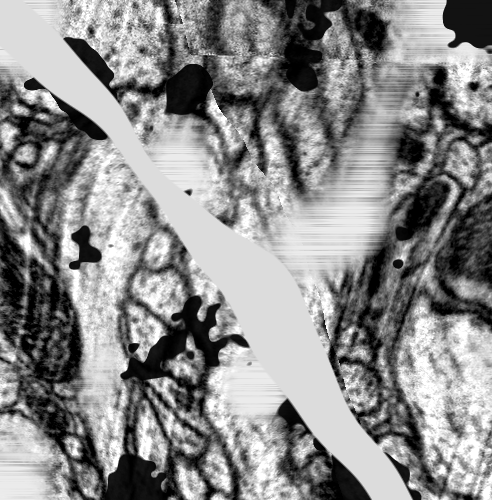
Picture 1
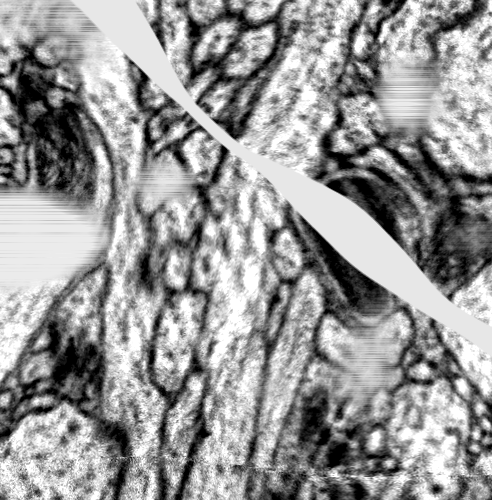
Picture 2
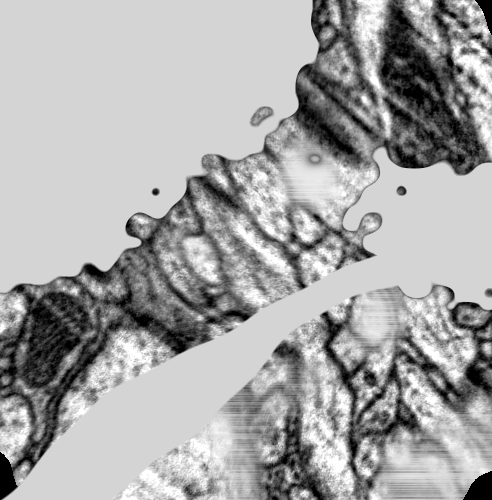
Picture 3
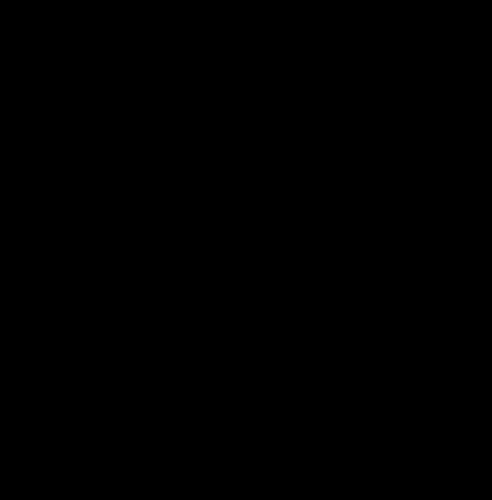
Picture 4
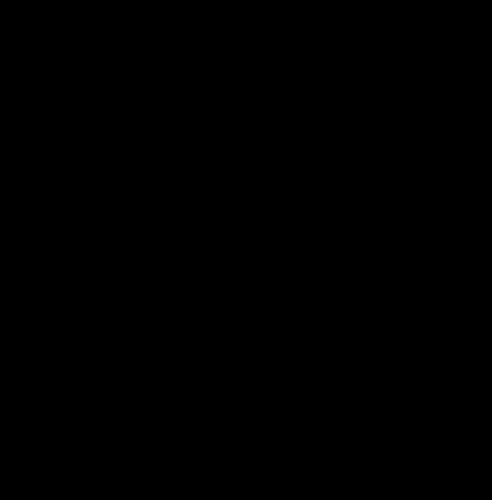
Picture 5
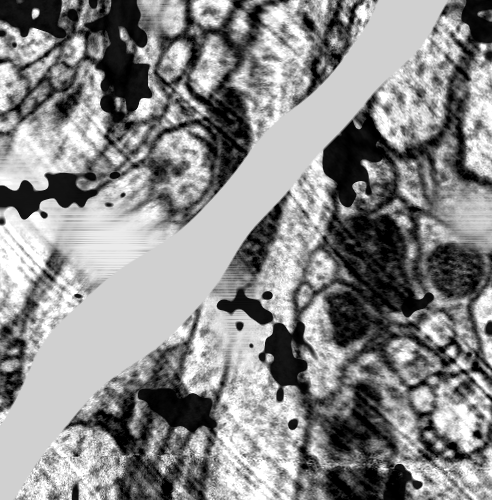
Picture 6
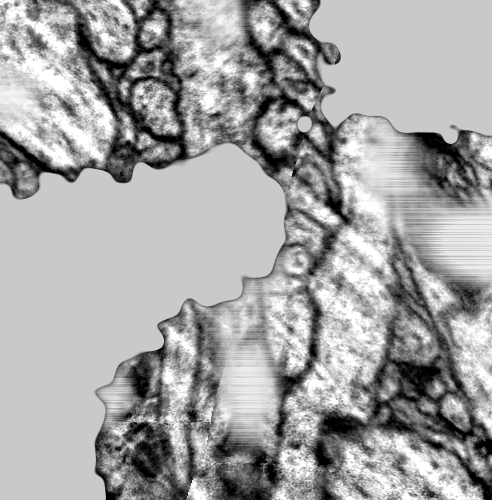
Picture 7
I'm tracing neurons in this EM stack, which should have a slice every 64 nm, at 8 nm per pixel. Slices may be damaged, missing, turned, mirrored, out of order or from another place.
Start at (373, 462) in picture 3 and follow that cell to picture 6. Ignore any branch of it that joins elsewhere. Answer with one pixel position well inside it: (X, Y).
(217, 61)

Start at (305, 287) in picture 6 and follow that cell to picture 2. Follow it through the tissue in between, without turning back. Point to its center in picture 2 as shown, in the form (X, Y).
(278, 310)

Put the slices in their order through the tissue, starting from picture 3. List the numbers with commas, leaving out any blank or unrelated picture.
3, 1, 7, 2, 6

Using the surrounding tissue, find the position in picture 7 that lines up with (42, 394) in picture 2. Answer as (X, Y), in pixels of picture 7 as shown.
(443, 437)

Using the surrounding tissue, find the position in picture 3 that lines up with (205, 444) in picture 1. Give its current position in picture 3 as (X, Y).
(367, 416)

